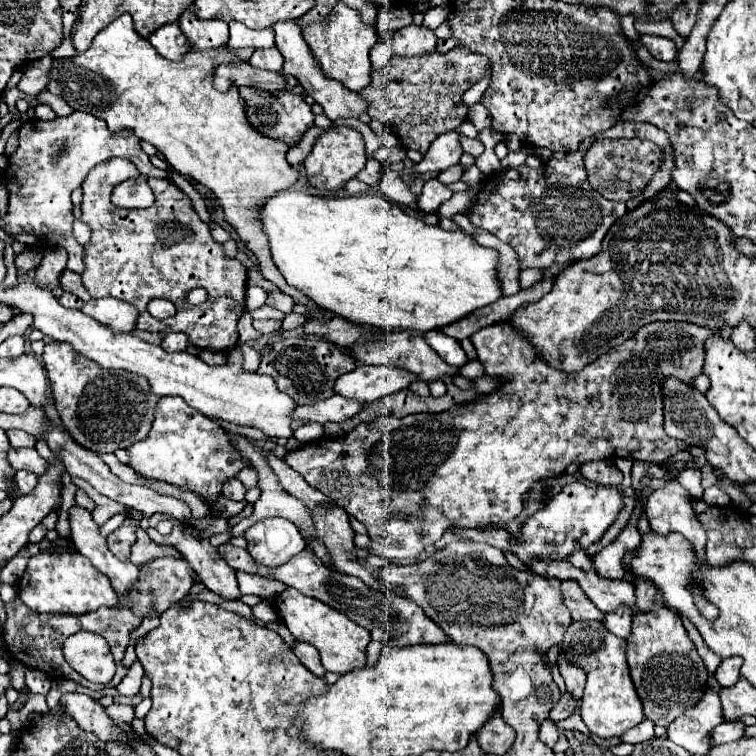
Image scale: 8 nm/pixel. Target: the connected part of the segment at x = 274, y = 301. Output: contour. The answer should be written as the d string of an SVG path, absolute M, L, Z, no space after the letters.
M270 291L268 297L266 297L266 305L276 307L276 309L280 309L284 313L290 313L292 307L294 307L294 301L292 301L292 297L284 295L282 291Z

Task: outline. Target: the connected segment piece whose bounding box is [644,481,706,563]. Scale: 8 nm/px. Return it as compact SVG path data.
M668 481L666 487L652 491L644 513L654 533L684 535L684 539L692 543L698 561L706 563L706 531L692 511L692 495L678 481Z

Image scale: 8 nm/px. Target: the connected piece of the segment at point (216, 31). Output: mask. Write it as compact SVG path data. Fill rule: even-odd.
M186 9L180 17L180 29L188 37L192 49L222 47L228 41L228 23L224 21L200 21L194 9Z

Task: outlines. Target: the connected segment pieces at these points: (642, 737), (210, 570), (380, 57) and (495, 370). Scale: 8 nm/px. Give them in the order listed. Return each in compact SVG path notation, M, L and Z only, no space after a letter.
M642 721L640 725L636 725L634 729L626 731L622 735L622 741L624 743L642 743L642 741L648 741L654 737L654 723L652 721Z
M221 517L213 518L213 522L209 528L200 532L201 536L199 539L194 539L192 531L186 529L186 525L182 525L182 523L178 523L178 521L172 521L172 523L174 523L174 531L172 531L172 535L164 537L164 535L160 535L154 527L150 527L150 529L148 529L150 539L156 541L156 543L160 543L160 545L170 545L170 547L174 547L176 551L180 551L180 553L184 555L184 559L192 565L192 569L200 575L202 583L204 583L212 593L216 593L216 595L220 595L222 599L228 599L228 601L230 601L230 599L240 599L242 593L240 593L240 589L238 589L238 581L236 581L236 573L234 573L234 569L232 569L224 559L218 557L216 549L210 545L209 541L210 537L216 533L227 531L227 520Z
M377 42L370 51L370 62L373 69L381 69L388 65L392 58L390 43Z
M508 321L496 323L480 329L470 339L480 353L478 361L484 365L486 375L498 375L504 381L498 391L438 413L434 417L436 423L418 423L418 413L402 419L380 417L368 425L358 425L344 437L324 437L306 443L296 451L288 451L284 461L298 471L310 487L336 499L348 515L354 515L364 523L370 537L368 551L372 555L394 561L416 559L450 527L482 529L510 523L522 511L522 499L536 481L562 475L574 461L588 463L604 461L608 457L626 457L662 463L670 455L684 451L686 443L670 439L662 427L660 375L674 375L692 383L702 371L702 343L710 335L710 329L690 323L652 323L624 341L624 345L604 353L594 365L584 367L580 373L564 373L544 365L526 337L516 333Z

